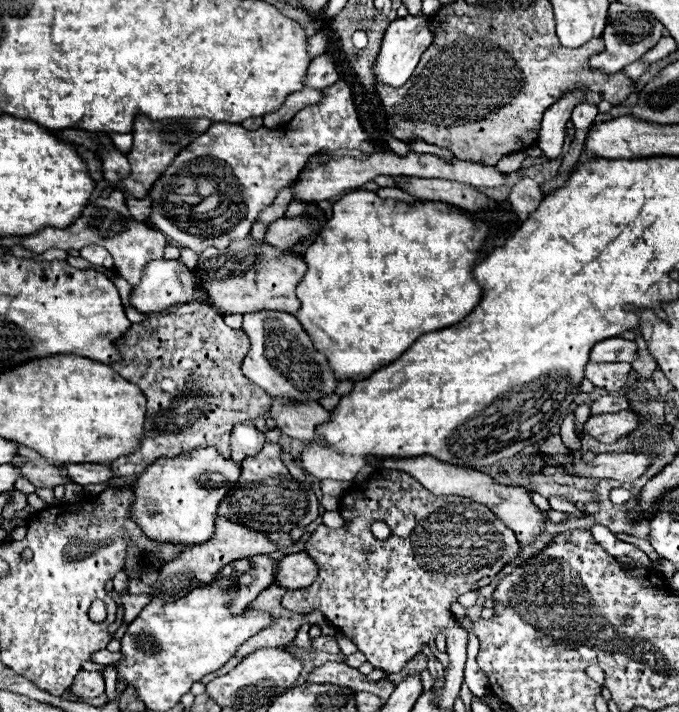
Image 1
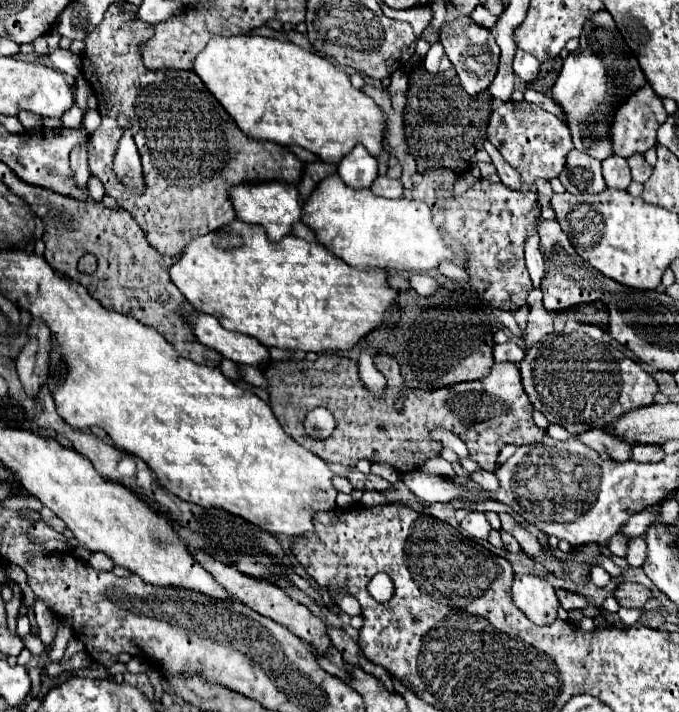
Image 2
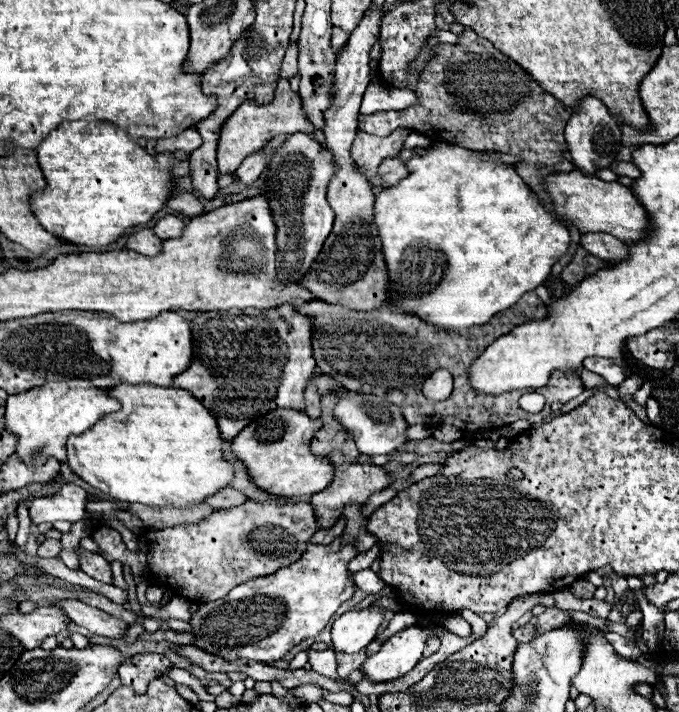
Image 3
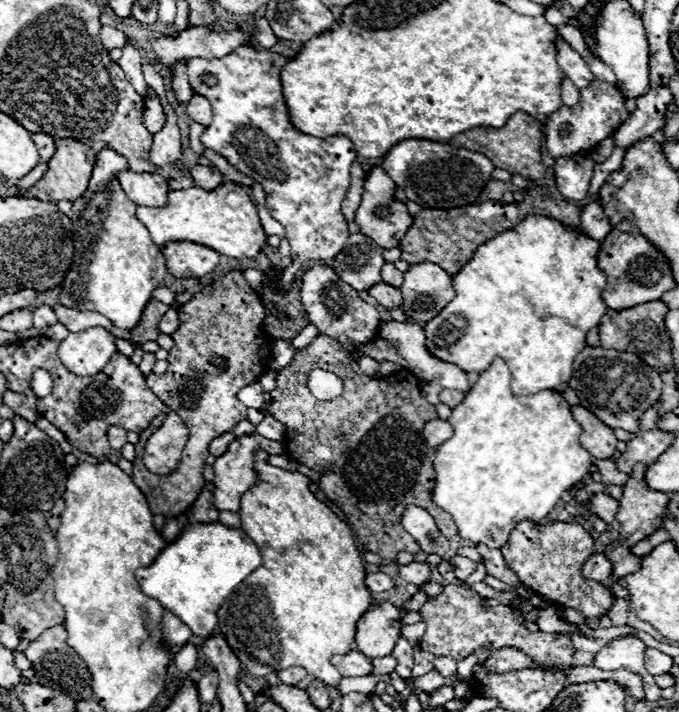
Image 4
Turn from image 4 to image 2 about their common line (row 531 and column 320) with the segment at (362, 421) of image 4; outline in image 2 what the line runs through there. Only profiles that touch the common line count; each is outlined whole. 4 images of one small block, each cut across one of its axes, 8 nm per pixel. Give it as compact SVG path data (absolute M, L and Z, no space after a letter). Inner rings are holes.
M318 354L318 358L314 362L310 360L276 360L272 364L268 364L262 374L268 380L268 388L266 392L270 394L270 408L276 414L278 422L282 424L282 428L304 448L312 450L316 456L320 456L326 462L338 462L344 466L356 466L362 458L370 460L370 462L388 462L394 470L398 472L410 472L410 470L418 470L420 466L424 466L428 460L438 458L442 444L434 442L430 438L430 434L434 430L448 430L460 438L468 436L468 450L470 450L470 458L474 462L478 462L484 470L492 470L496 464L496 458L500 454L500 450L504 448L504 444L532 444L532 442L540 442L542 436L546 434L542 428L538 428L532 420L532 404L522 388L522 380L520 380L520 370L516 364L496 364L492 368L492 372L486 378L474 380L474 382L460 382L460 384L452 384L448 388L436 388L436 390L406 390L404 386L404 378L400 374L400 366L396 364L396 358L392 358L390 354L376 354L374 356L374 366L384 374L386 378L386 388L384 388L384 396L372 394L360 380L358 376L358 362L350 360L350 358L342 358L336 354ZM402 396L402 408L396 410L396 400ZM316 406L324 406L328 408L334 418L336 418L336 428L332 432L332 436L328 436L326 440L314 440L314 438L306 438L306 430L304 430L304 414Z

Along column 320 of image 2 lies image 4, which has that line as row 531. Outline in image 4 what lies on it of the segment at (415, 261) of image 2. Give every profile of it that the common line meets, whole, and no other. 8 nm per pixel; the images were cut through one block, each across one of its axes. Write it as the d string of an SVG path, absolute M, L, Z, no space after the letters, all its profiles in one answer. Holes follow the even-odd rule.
M220 522L190 524L160 552L152 566L136 570L136 580L146 596L156 598L166 610L176 612L176 616L180 616L196 636L208 638L216 628L216 614L222 602L260 564L260 550L242 530Z

